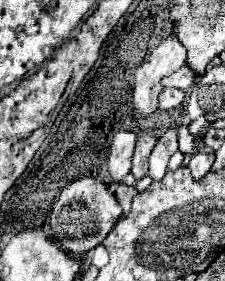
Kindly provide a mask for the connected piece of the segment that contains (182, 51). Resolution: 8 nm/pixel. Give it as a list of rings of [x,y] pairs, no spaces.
[[[175,33],[163,39],[149,55],[149,61],[139,65],[135,71],[133,99],[143,99],[143,115],[157,111],[157,95],[161,93],[161,77],[173,73],[185,65],[187,49],[179,43]]]

